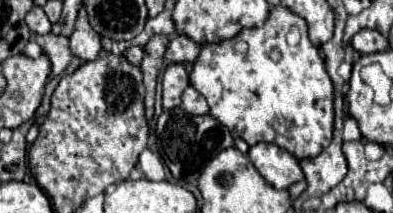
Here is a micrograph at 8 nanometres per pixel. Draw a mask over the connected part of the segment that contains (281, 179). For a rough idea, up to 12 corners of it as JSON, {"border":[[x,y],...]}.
{"border":[[272,143],[248,159],[276,189],[304,179],[298,159]]}

